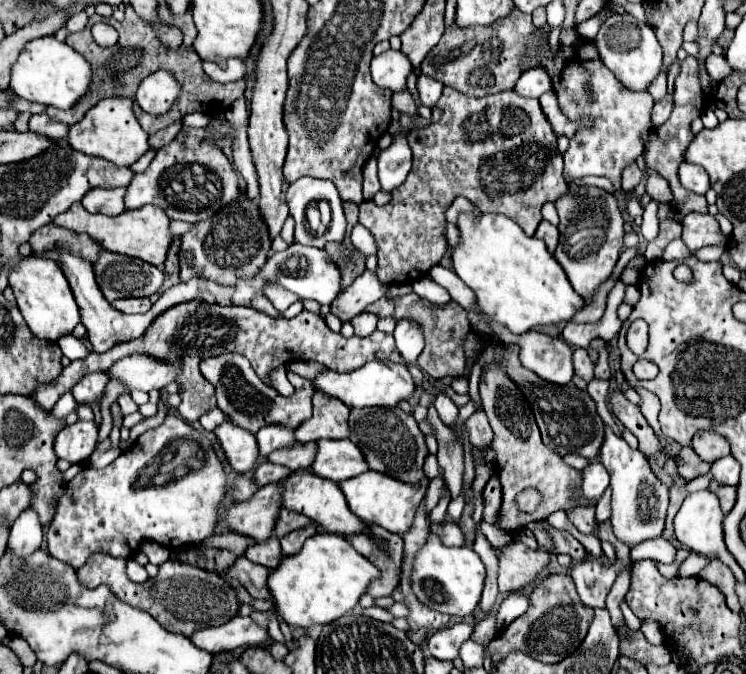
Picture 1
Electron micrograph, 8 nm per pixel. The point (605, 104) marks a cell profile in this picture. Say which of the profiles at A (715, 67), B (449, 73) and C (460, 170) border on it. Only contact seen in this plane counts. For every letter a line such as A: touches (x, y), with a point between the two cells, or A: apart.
A: apart
B: touches (526, 48)
C: touches (562, 168)

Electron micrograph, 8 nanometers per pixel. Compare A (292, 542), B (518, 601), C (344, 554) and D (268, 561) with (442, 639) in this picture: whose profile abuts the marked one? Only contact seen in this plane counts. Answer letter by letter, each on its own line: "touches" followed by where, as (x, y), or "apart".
A: apart
B: apart
C: apart
D: apart

